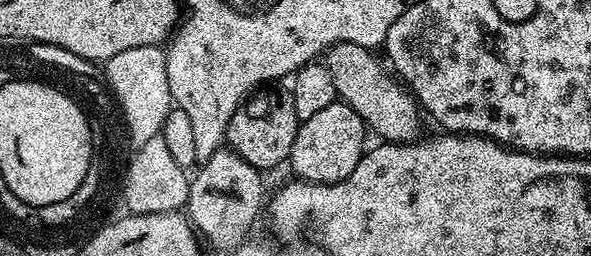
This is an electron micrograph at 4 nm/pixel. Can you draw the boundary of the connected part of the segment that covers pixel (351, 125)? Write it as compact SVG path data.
M342 100L333 101L331 107L323 107L323 111L298 124L287 162L288 168L293 168L292 176L315 185L334 185L347 179L367 152L365 133L367 126L363 118Z

